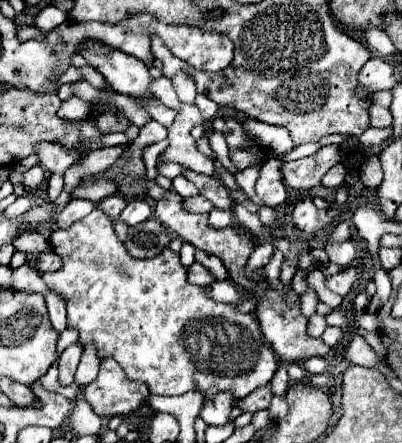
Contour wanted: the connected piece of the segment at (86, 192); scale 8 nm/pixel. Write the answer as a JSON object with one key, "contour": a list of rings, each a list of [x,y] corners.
{"contour":[[[101,179],[99,183],[83,183],[83,185],[79,185],[71,195],[79,197],[79,199],[89,199],[93,203],[99,203],[101,199],[109,197],[111,193],[117,193],[115,183],[107,183],[105,179]]]}

